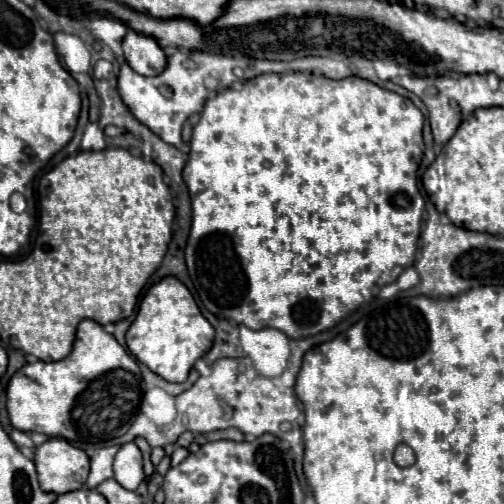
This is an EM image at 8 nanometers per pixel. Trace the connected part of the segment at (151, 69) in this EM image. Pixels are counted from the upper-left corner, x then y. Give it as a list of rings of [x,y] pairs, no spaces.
[[[128,32],[122,42],[126,62],[142,76],[158,76],[166,68],[166,52],[154,36],[142,32]]]

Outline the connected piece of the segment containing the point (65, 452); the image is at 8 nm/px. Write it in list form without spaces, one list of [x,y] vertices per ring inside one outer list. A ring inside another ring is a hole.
[[[50,438],[36,448],[38,482],[44,492],[66,494],[80,490],[88,478],[88,456],[66,440]]]

